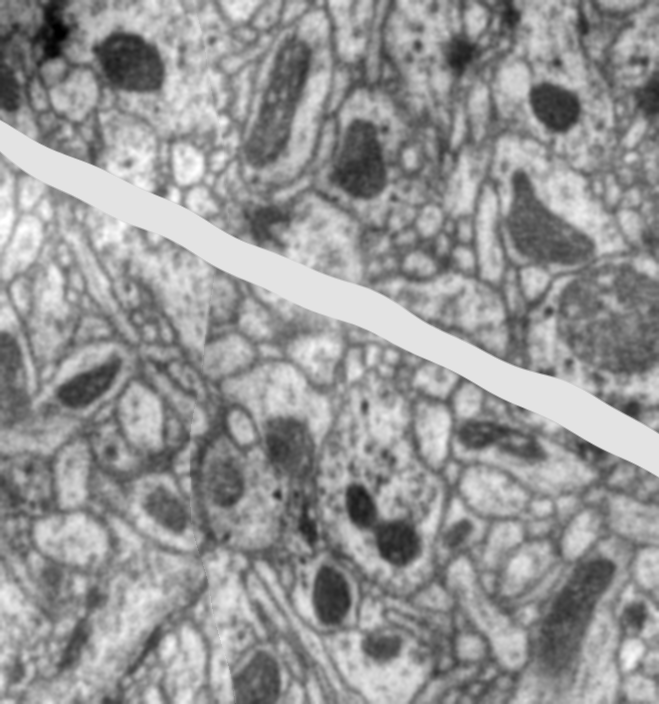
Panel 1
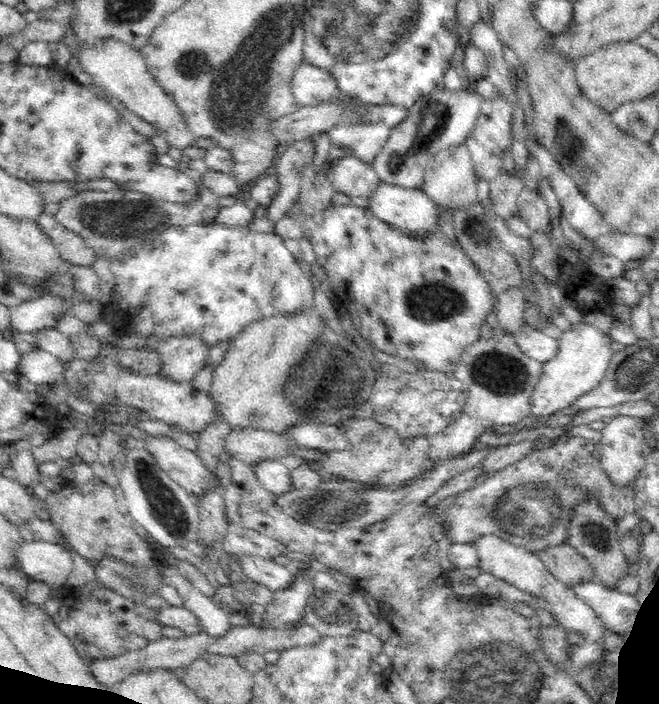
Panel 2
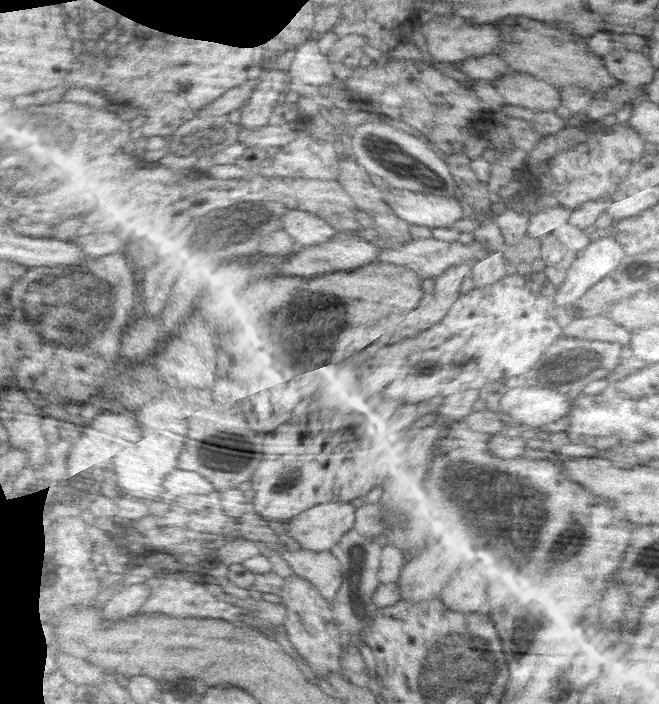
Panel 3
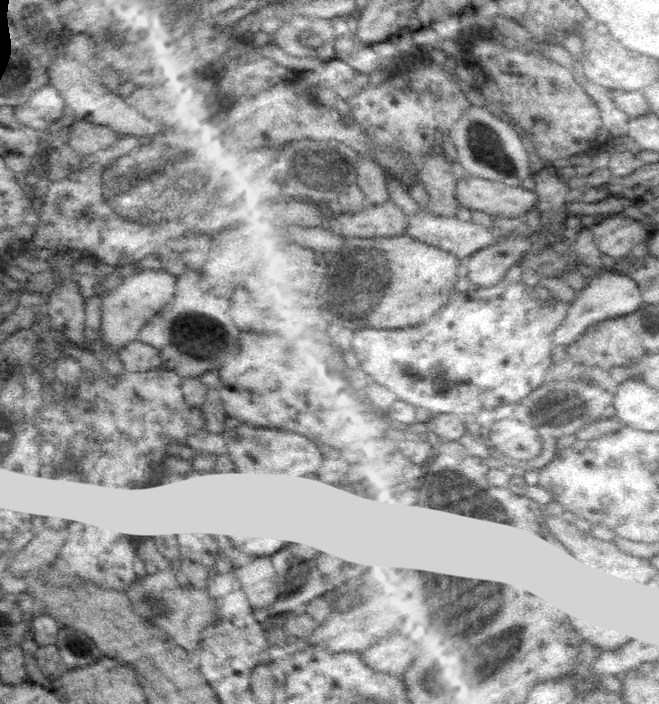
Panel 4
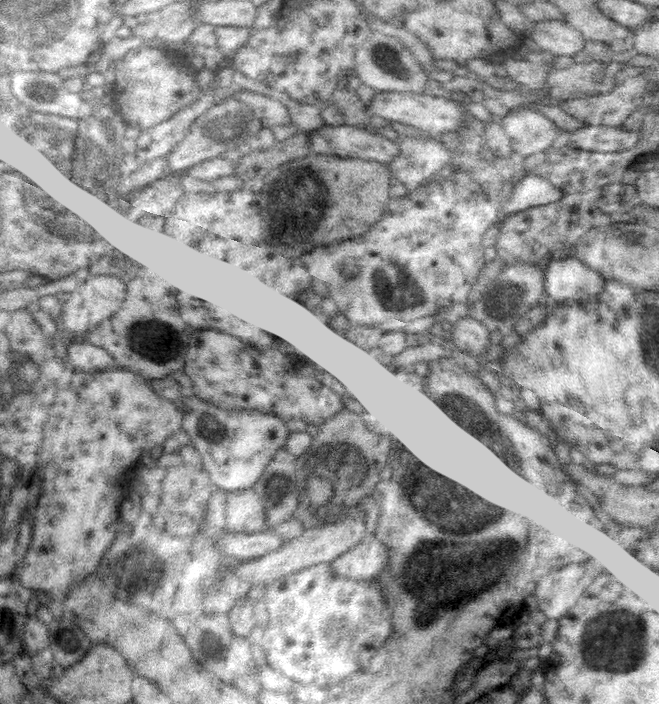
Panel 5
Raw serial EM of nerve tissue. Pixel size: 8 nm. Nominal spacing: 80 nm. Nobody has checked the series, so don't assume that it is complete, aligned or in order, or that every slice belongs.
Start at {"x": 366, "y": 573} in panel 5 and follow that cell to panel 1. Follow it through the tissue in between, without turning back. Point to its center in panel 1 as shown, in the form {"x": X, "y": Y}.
{"x": 533, "y": 279}

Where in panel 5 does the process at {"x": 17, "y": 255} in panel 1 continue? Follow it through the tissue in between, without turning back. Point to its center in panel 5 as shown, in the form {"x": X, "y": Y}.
{"x": 558, "y": 37}

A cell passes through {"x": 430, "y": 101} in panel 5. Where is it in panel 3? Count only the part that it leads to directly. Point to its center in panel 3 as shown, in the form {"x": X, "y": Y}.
{"x": 416, "y": 208}

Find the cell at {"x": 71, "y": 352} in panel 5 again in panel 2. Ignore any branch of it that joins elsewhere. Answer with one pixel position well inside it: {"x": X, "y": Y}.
{"x": 538, "y": 346}

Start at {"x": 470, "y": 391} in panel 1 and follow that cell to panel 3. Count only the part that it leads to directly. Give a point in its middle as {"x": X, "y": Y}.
{"x": 393, "y": 557}

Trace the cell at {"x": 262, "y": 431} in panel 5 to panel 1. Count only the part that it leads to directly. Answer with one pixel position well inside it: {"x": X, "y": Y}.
{"x": 433, "y": 420}

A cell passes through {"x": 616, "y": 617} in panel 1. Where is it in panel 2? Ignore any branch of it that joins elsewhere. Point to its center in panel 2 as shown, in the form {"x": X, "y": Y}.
{"x": 639, "y": 118}

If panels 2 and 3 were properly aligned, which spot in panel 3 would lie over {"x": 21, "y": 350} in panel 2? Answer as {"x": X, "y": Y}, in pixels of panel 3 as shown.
{"x": 601, "y": 220}

